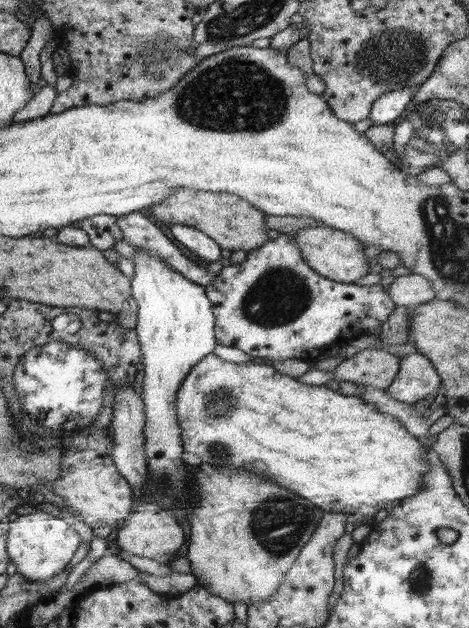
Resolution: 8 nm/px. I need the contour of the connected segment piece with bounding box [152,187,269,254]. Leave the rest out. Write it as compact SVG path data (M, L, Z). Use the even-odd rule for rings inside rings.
M186 187L174 189L168 197L152 205L152 214L164 224L192 226L212 237L221 249L235 252L244 250L247 254L268 241L266 214L254 208L250 202L228 193L211 193Z

